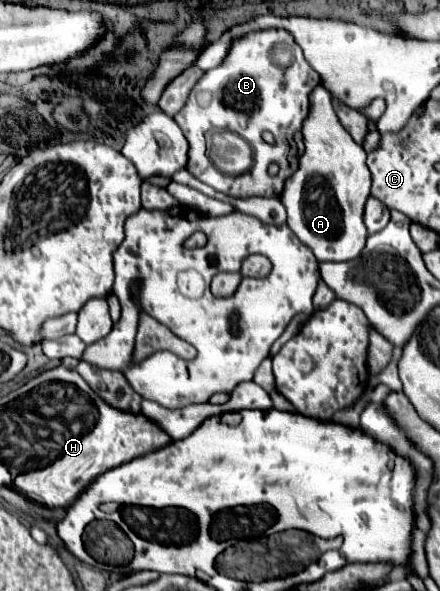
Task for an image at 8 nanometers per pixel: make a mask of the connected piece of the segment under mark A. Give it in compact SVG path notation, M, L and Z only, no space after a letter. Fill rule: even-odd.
M317 85L309 103L309 117L303 123L305 151L281 195L287 207L287 225L301 243L311 247L319 261L353 261L361 255L369 237L363 223L363 209L371 187L371 173L365 163L367 153L339 123L329 91Z

